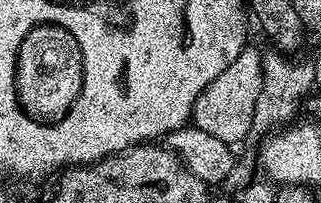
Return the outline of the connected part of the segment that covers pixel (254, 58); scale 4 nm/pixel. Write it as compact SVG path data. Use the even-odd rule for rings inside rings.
M247 48L195 100L193 105L192 125L203 128L210 136L230 144L238 144L245 137L250 137L255 116L255 100L259 100L261 91L261 56L260 49Z

